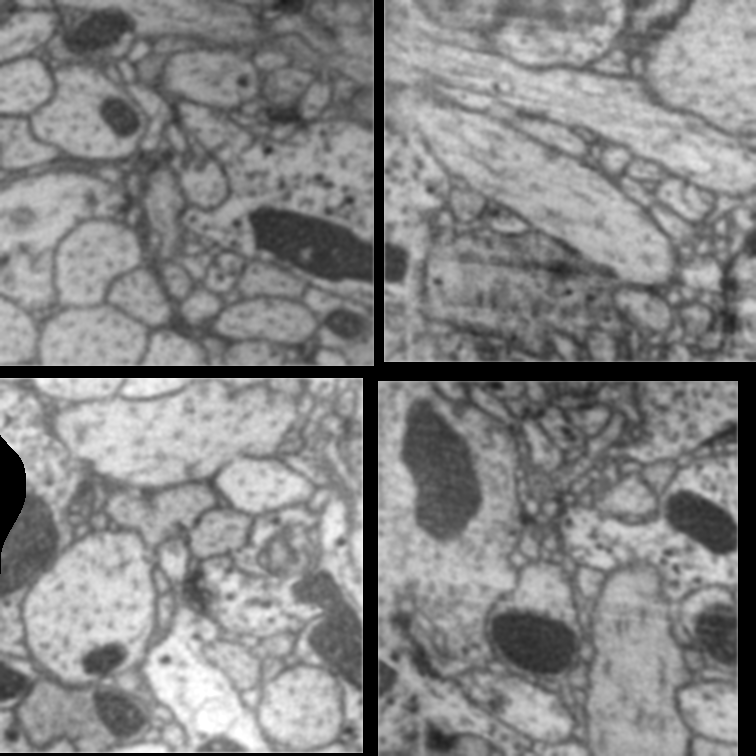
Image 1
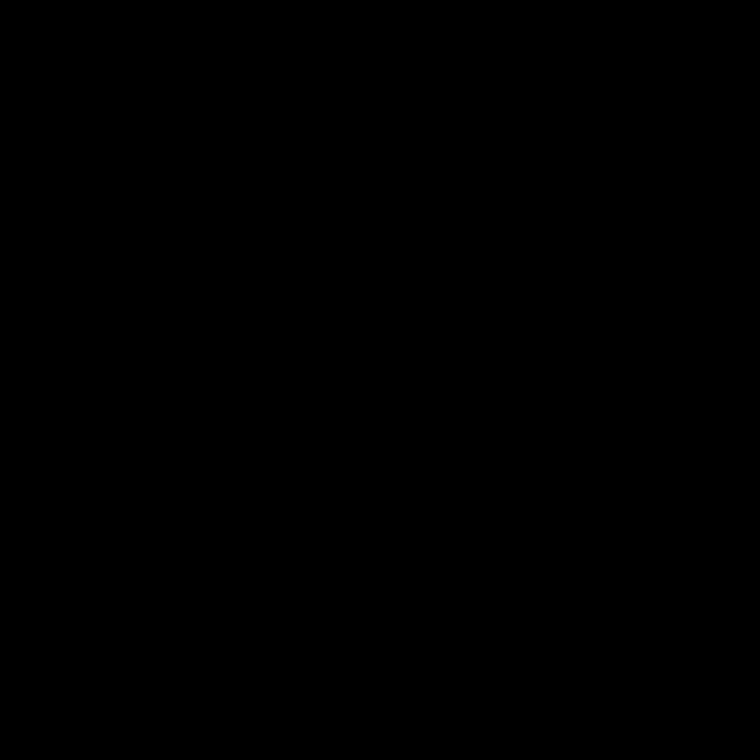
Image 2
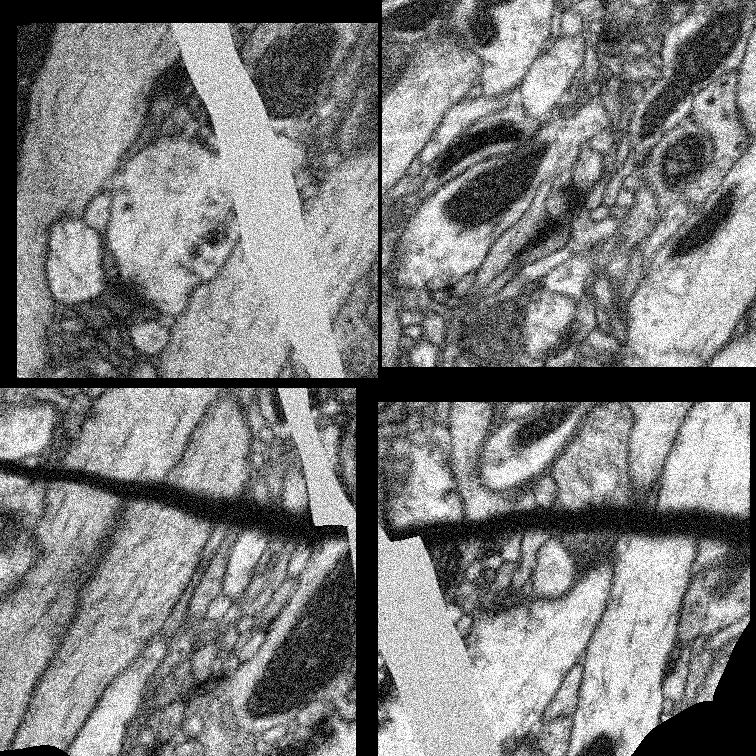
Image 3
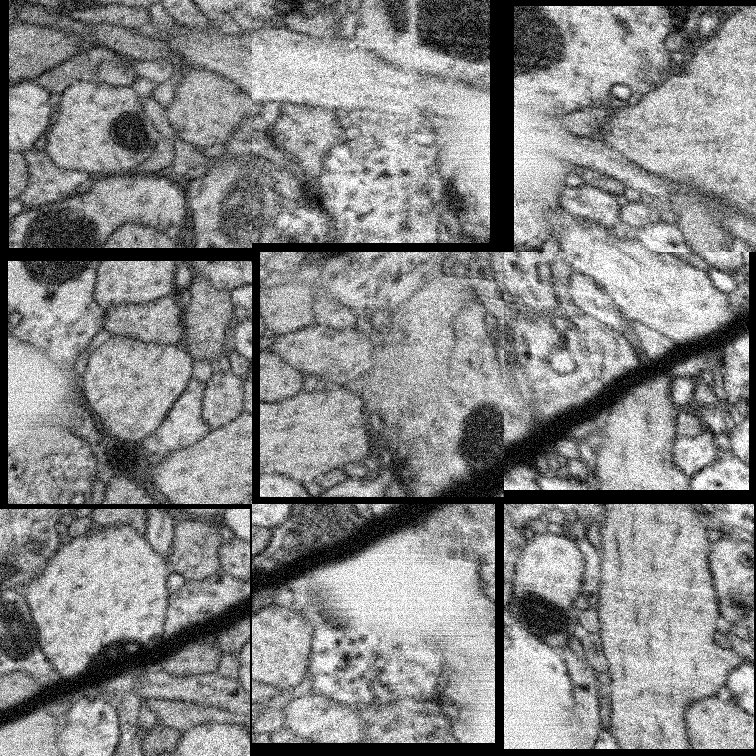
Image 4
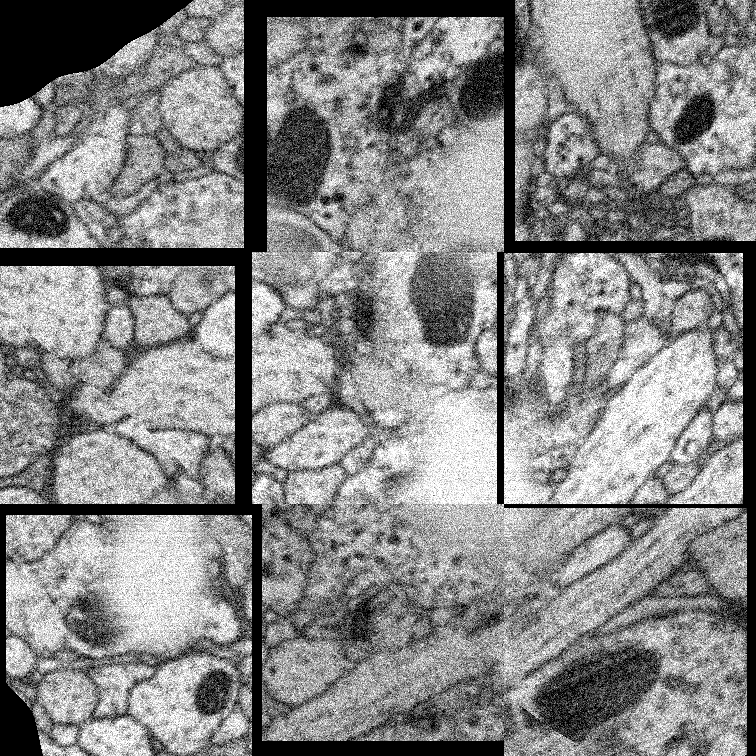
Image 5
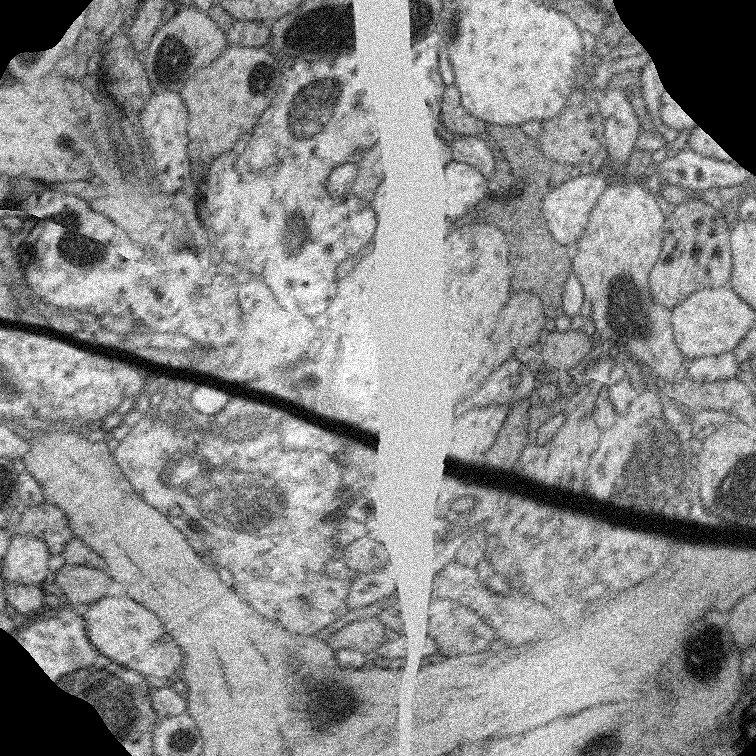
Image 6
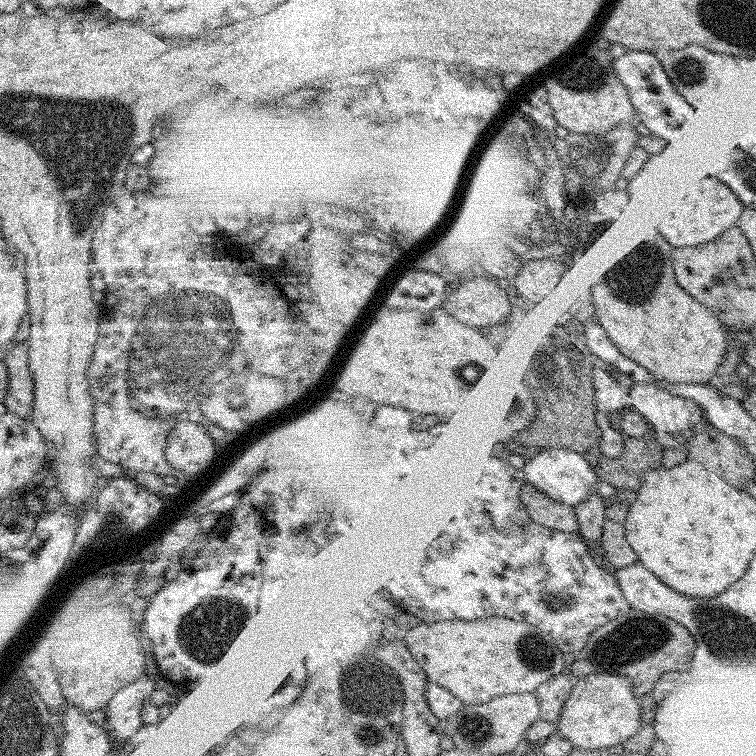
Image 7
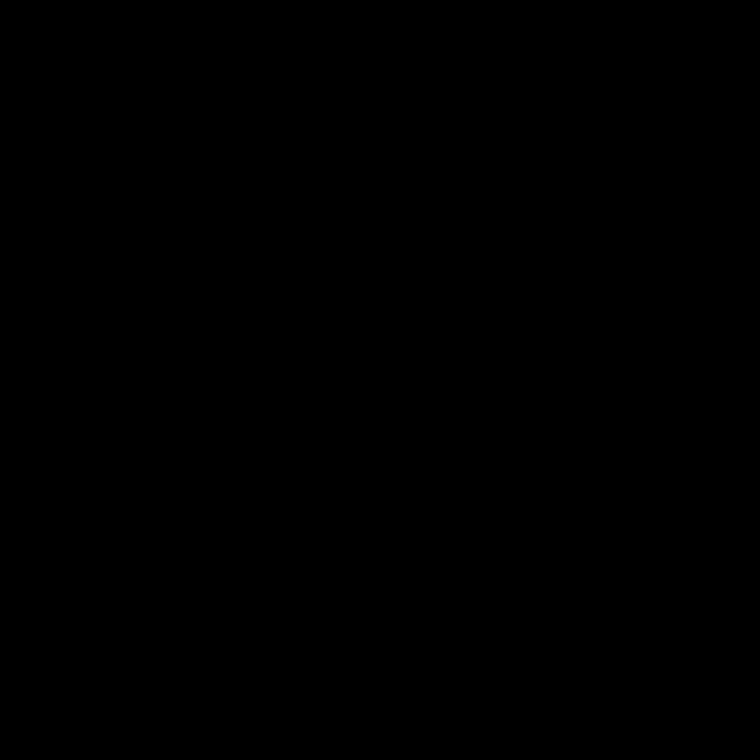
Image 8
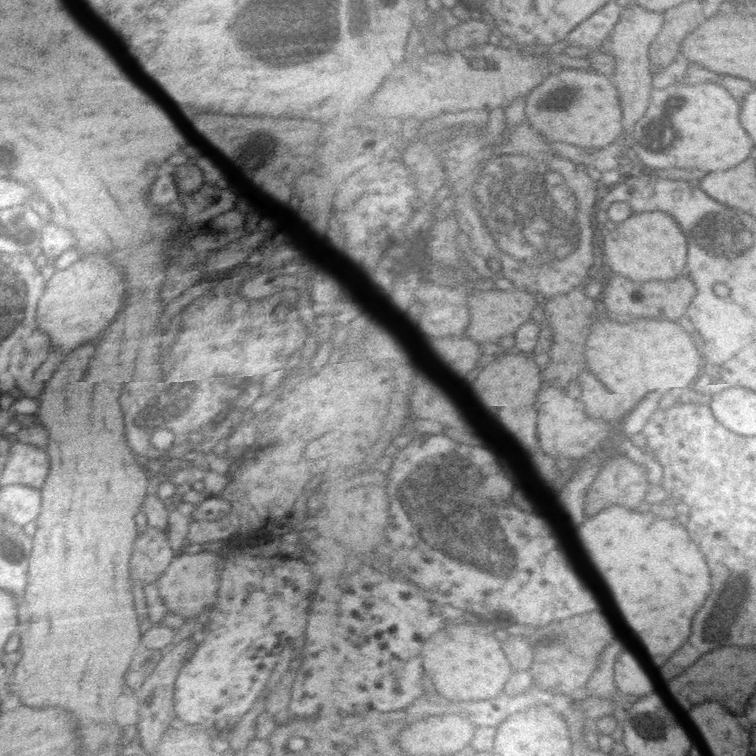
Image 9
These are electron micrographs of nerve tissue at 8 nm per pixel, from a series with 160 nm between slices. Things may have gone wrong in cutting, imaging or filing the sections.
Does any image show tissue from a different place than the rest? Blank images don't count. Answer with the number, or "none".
3

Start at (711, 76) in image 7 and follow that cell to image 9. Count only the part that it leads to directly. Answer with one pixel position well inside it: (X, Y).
(698, 126)

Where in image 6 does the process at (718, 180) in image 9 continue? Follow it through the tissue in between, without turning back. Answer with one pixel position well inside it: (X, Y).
(755, 275)

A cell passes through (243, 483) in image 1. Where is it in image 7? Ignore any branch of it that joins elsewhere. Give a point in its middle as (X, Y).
(566, 477)

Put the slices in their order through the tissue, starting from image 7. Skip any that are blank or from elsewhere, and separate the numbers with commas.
7, 6, 9, 4, 5, 1

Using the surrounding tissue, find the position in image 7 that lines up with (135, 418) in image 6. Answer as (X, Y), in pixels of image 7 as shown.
(160, 479)

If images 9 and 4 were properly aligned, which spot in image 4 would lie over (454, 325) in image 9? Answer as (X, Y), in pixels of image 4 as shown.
(309, 312)

